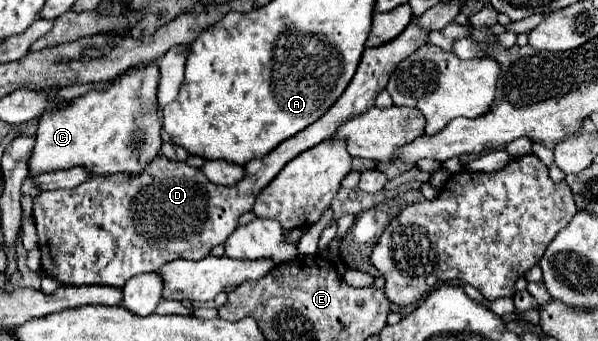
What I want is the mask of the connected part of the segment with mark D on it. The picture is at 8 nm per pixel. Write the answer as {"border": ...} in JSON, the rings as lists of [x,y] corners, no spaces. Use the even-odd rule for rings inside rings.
{"border":[[[413,16],[409,26],[395,38],[375,48],[365,48],[361,56],[361,64],[357,68],[357,76],[353,76],[353,84],[349,84],[349,92],[333,104],[333,112],[325,112],[313,128],[305,128],[305,132],[299,132],[293,136],[293,140],[281,142],[269,156],[263,156],[261,160],[253,160],[245,166],[245,178],[235,186],[219,186],[207,180],[207,176],[199,170],[189,166],[187,162],[169,160],[165,156],[157,156],[149,166],[137,174],[111,174],[111,176],[95,176],[81,184],[79,188],[71,190],[51,190],[41,192],[37,198],[33,198],[33,220],[37,226],[37,238],[39,238],[39,250],[41,250],[41,268],[43,274],[55,278],[59,284],[65,286],[81,286],[81,284],[105,284],[105,286],[125,286],[125,282],[141,272],[157,272],[161,266],[165,266],[171,260],[185,258],[185,260],[201,260],[209,256],[209,252],[223,244],[229,234],[237,228],[241,214],[249,212],[253,208],[253,202],[257,194],[283,170],[283,166],[293,160],[297,154],[313,148],[315,144],[331,138],[341,124],[351,120],[353,116],[363,114],[369,110],[381,90],[385,90],[387,80],[393,72],[393,68],[403,62],[407,56],[411,56],[417,48],[427,44],[429,30],[425,30],[419,20],[419,16]]]}

